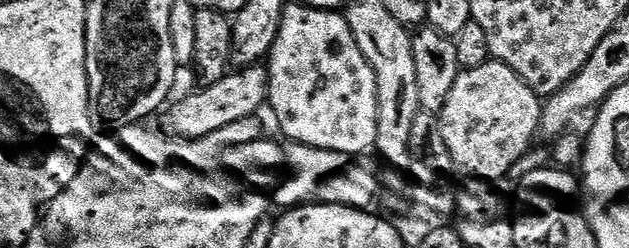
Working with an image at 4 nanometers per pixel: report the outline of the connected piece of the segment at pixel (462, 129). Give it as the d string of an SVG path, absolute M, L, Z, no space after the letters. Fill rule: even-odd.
M491 61L484 65L476 65L476 69L463 69L456 77L456 85L452 85L452 93L448 101L444 101L444 109L440 113L444 141L452 153L454 170L459 176L471 179L502 181L506 174L525 157L539 138L540 117L543 100L531 87L521 79L508 65Z

